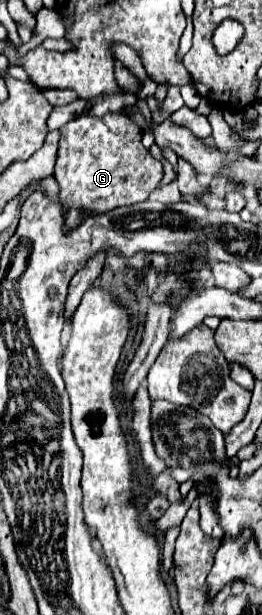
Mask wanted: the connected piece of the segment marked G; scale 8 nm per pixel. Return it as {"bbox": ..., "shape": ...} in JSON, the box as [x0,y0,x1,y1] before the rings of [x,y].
{"bbox":[55,112,163,226],"shape":[[[123,112],[93,118],[81,114],[61,128],[61,142],[55,164],[55,180],[61,188],[59,198],[67,210],[67,226],[79,222],[79,212],[109,212],[119,206],[131,206],[147,200],[163,178],[163,166],[151,158],[141,144],[141,130]]]}

